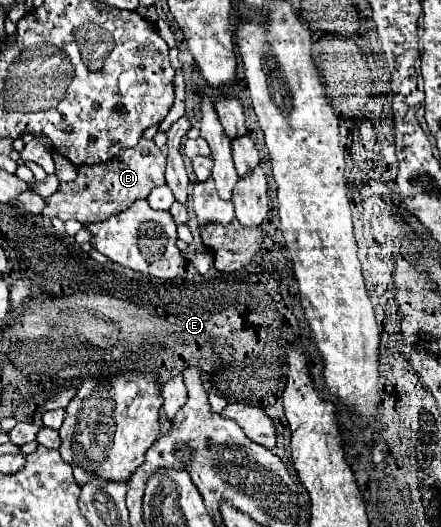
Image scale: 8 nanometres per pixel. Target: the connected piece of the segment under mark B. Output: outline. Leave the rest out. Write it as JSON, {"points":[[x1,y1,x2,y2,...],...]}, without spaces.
{"points":[[139,139,137,147,119,151,109,163,81,165,77,177,69,183,61,183,59,189,45,199,43,217,59,217,61,221,77,219,81,223,95,223,127,209,137,199,147,199,153,187,165,185,165,161,167,157,151,139]]}

